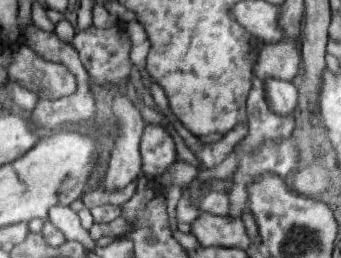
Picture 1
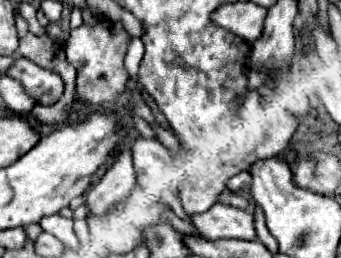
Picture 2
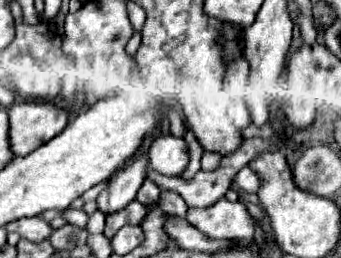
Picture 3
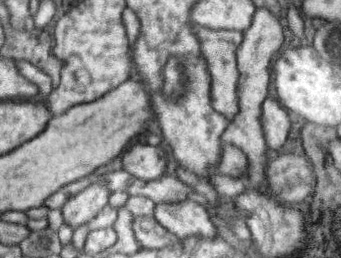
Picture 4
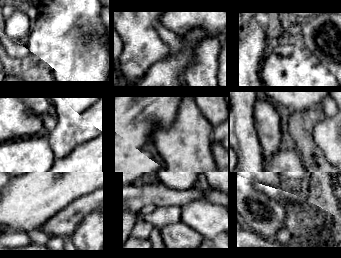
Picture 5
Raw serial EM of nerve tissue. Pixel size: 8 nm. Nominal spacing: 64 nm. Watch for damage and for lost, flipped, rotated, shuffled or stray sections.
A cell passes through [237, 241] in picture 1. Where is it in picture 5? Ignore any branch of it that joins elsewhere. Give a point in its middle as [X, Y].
[209, 221]

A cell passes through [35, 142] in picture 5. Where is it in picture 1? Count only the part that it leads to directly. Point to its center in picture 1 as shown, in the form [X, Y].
[8, 138]

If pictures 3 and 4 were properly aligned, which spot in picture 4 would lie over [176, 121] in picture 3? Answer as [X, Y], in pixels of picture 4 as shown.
[147, 126]

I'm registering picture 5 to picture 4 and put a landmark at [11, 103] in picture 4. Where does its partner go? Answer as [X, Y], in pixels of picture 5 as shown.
[11, 147]

